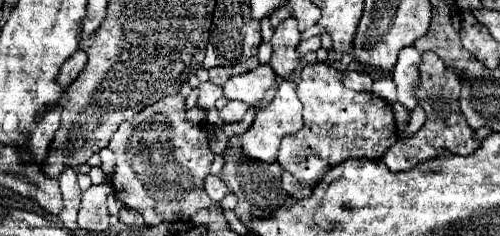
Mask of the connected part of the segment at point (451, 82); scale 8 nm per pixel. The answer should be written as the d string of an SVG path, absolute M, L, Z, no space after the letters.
M432 51L422 53L418 105L426 111L426 123L410 139L400 139L394 147L390 147L390 151L386 151L382 161L390 171L400 173L400 171L412 169L414 165L418 165L426 159L432 159L434 155L442 155L442 153L468 155L480 147L480 139L474 137L474 129L468 127L468 123L460 111L460 105L458 105L460 91L462 91L460 71L448 69L440 57L434 57Z

